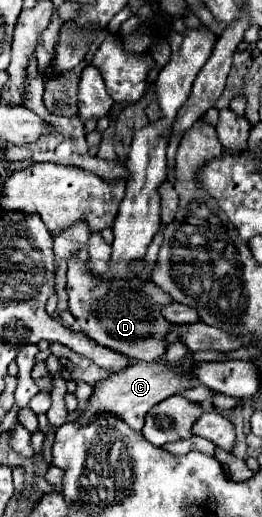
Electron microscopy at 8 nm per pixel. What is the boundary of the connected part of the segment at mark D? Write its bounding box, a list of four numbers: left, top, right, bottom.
[67,253,173,361]

